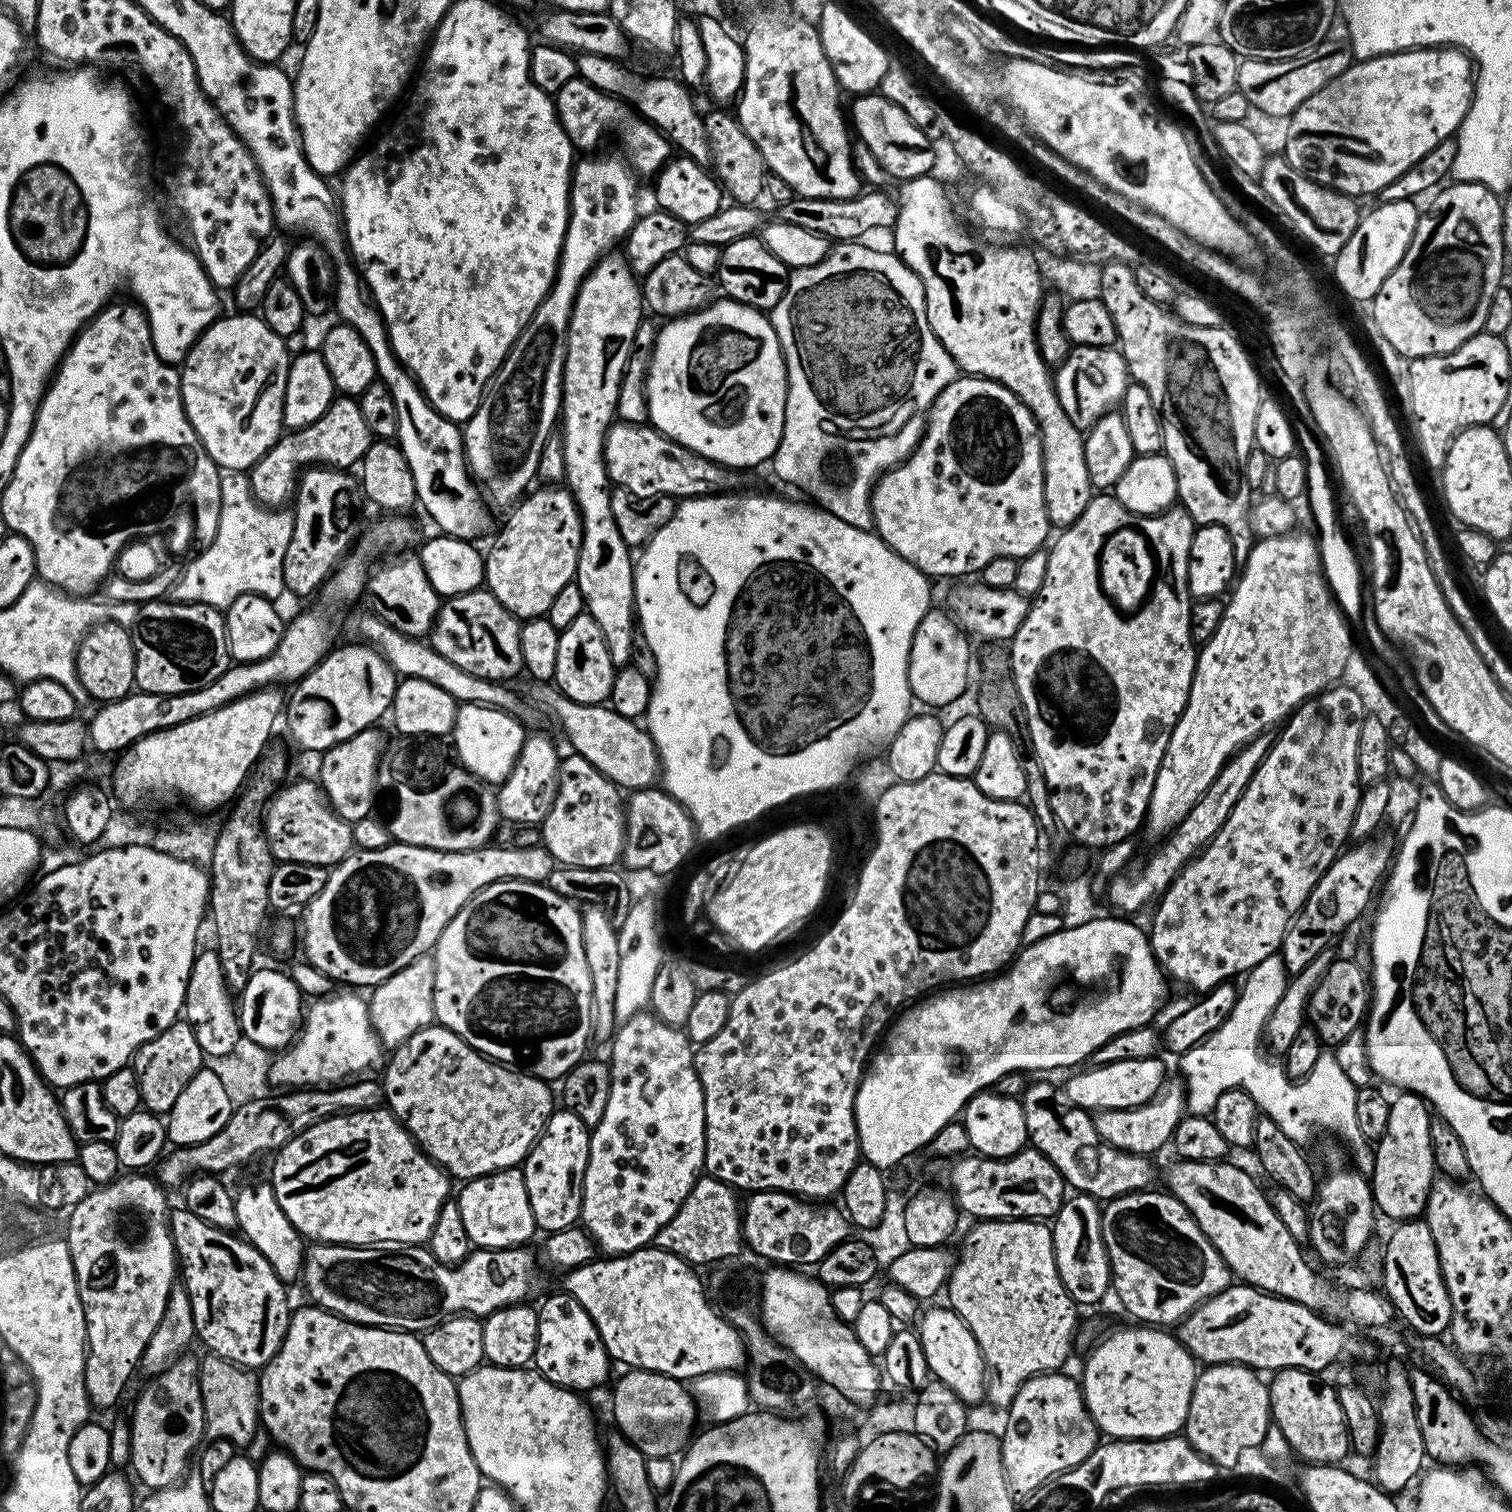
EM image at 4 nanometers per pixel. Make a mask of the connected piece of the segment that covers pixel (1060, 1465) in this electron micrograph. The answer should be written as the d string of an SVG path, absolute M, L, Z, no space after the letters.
M1041 1374L1025 1380L1016 1389L1016 1396L1006 1409L1000 1453L1004 1459L1004 1479L1016 1494L1027 1494L1042 1486L1060 1472L1078 1466L1096 1449L1098 1429L1090 1417L1081 1392L1081 1385L1064 1374Z

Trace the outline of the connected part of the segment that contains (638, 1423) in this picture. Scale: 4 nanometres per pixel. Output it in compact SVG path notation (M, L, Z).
M628 1370L625 1373L612 1392L615 1427L623 1432L629 1442L638 1451L643 1452L645 1457L675 1457L693 1435L692 1423L696 1420L698 1404L692 1392L681 1381L672 1376L664 1376L660 1372Z

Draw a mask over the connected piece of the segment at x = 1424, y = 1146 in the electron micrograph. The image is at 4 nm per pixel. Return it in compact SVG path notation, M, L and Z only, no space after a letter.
M1405 1091L1400 1094L1397 1100L1391 1101L1390 1120L1386 1122L1384 1135L1380 1137L1375 1145L1375 1160L1373 1170L1370 1175L1372 1186L1372 1198L1376 1202L1377 1209L1388 1216L1393 1216L1393 1221L1407 1222L1413 1218L1419 1217L1428 1207L1428 1196L1434 1187L1432 1172L1437 1171L1436 1159L1432 1157L1432 1143L1430 1142L1430 1126L1432 1120L1429 1105L1424 1097L1417 1096L1414 1092Z

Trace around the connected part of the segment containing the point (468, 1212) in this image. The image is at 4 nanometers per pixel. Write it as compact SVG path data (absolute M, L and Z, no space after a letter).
M519 1167L503 1168L501 1172L492 1172L489 1176L478 1176L469 1180L458 1195L458 1203L462 1212L462 1223L466 1226L469 1241L480 1250L507 1250L527 1245L532 1232L537 1231L536 1219L530 1206L530 1198L526 1194L526 1182L523 1171Z

